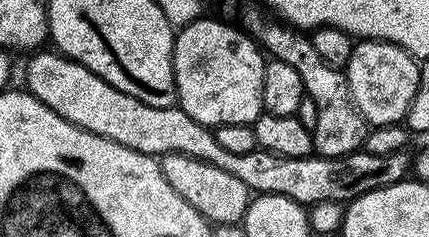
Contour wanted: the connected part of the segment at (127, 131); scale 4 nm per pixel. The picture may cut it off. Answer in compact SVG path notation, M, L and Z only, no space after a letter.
M41 49L28 56L25 87L28 94L53 109L63 120L152 157L179 154L205 160L240 178L254 194L287 196L306 207L331 200L348 203L367 191L402 182L413 165L412 154L405 149L385 157L360 149L345 158L335 159L316 155L285 158L262 149L243 154L226 152L217 144L214 132L193 121L181 107L145 105L137 98L113 89L103 78L75 60L47 50Z

